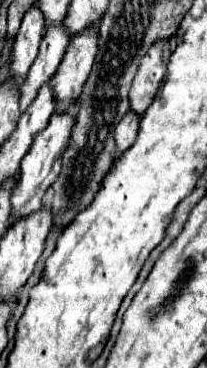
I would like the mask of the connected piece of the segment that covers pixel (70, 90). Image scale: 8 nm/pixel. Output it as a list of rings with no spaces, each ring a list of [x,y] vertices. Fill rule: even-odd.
[[[92,25],[90,29],[84,29],[82,33],[70,37],[66,55],[50,81],[56,93],[58,111],[66,111],[76,101],[76,97],[80,97],[84,81],[88,79],[92,61],[96,57],[98,31],[100,27]]]

